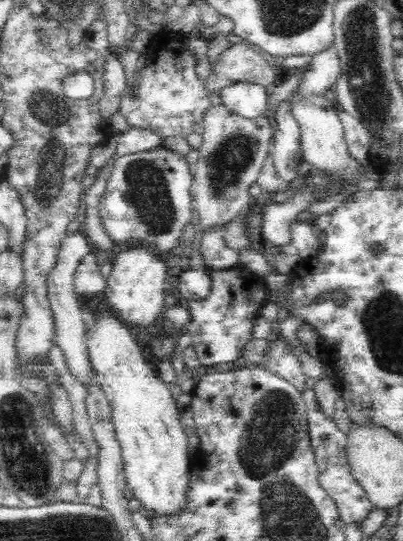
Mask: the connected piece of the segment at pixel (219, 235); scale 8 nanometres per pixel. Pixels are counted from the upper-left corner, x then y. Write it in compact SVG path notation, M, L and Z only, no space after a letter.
M224 228L202 236L200 251L209 268L232 268L238 261L238 251L226 246L224 236Z

